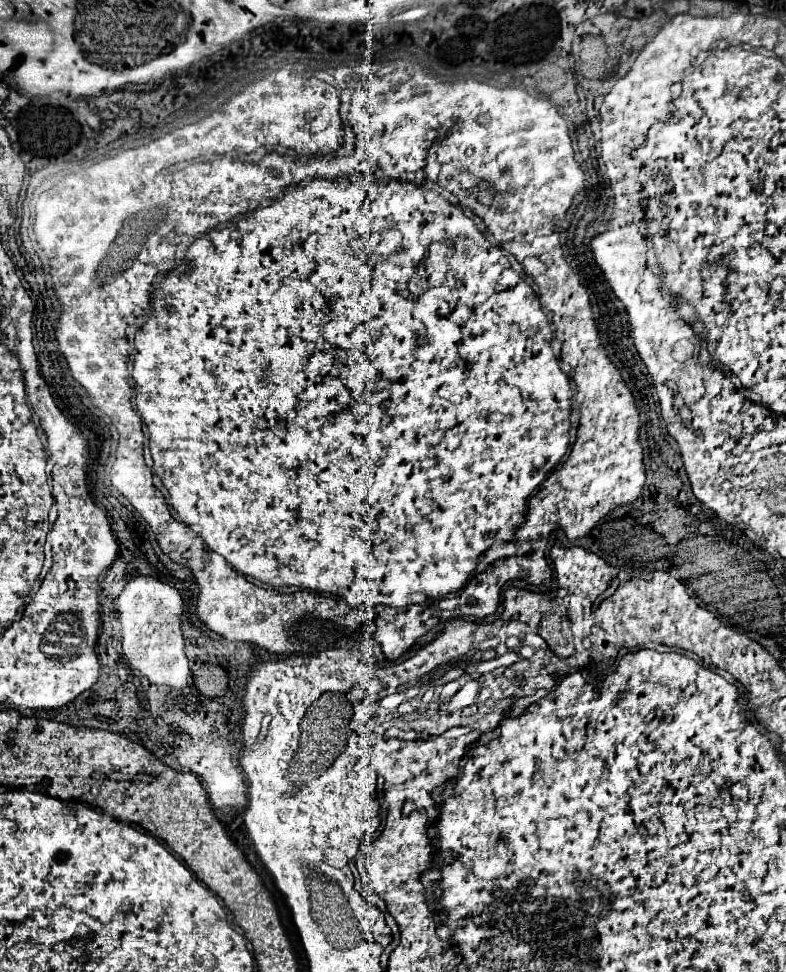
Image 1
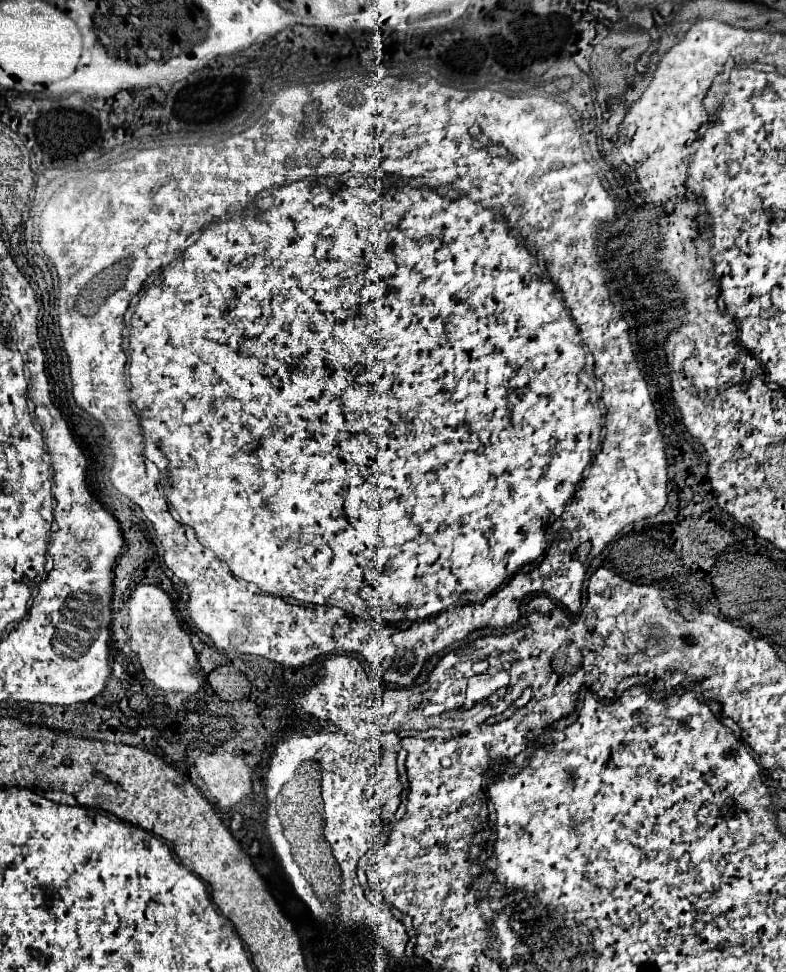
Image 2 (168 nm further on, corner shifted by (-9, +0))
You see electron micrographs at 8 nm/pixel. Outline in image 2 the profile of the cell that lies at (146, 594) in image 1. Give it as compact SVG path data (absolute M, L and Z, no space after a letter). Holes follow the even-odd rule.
M139 585L129 599L129 645L137 653L145 677L163 691L195 693L199 689L197 657L189 635L181 629L175 603L157 585Z

